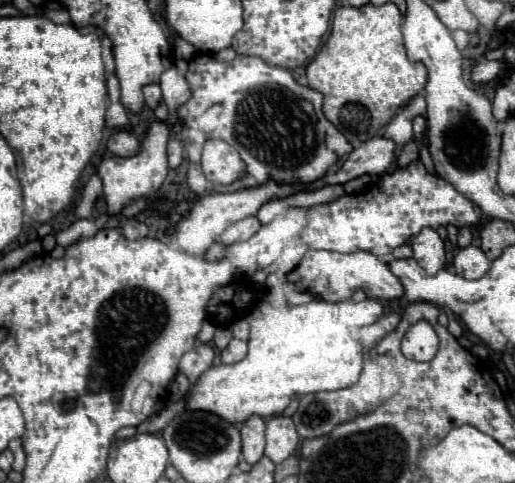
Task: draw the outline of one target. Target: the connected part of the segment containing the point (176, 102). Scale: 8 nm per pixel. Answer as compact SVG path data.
M176 60L160 76L162 96L164 96L164 102L166 102L168 110L170 110L170 116L168 116L168 124L170 126L176 124L176 108L190 98L190 88L188 88L186 78L184 78L186 70L188 70L188 64L184 60Z

